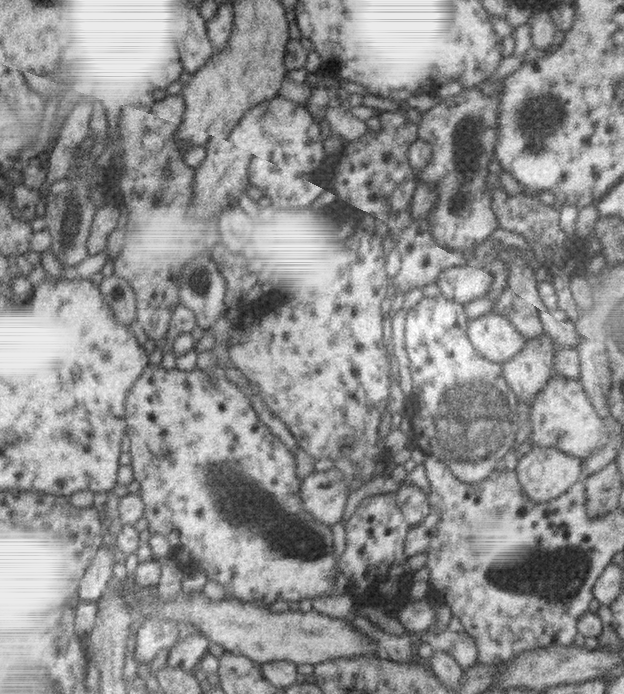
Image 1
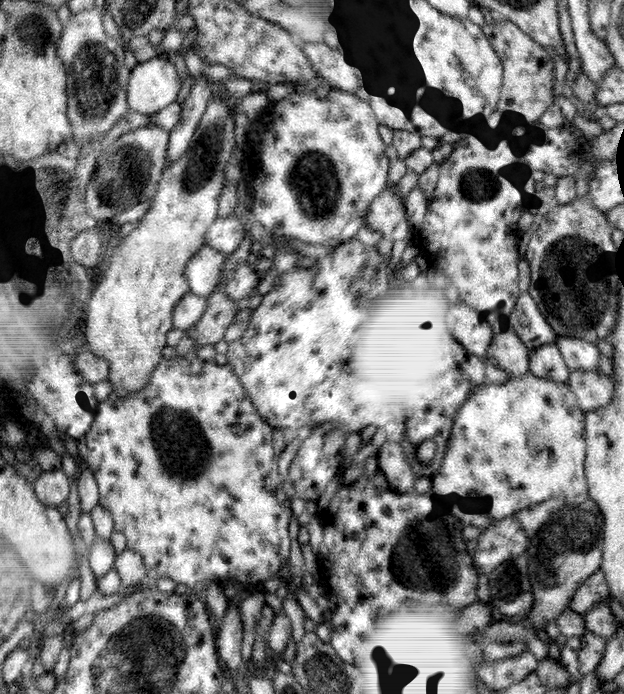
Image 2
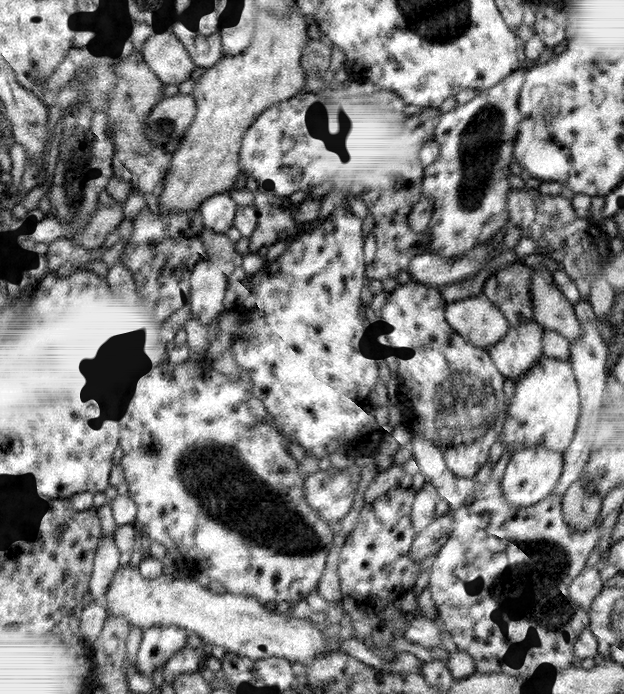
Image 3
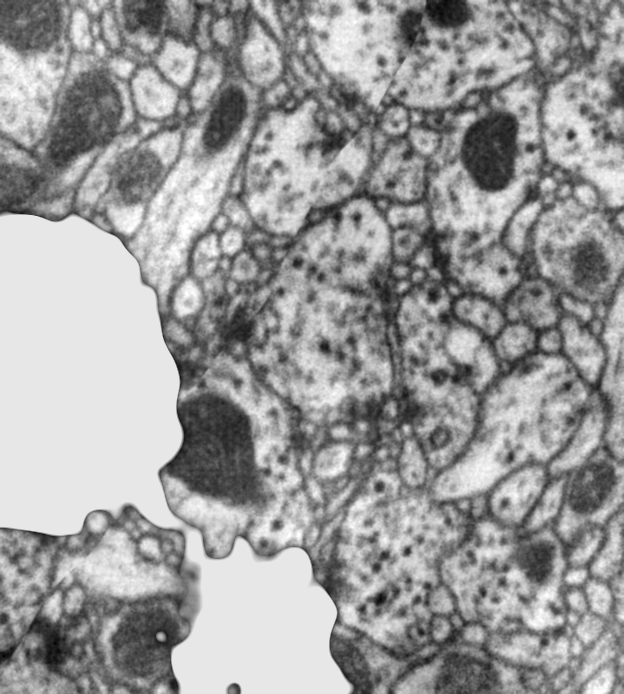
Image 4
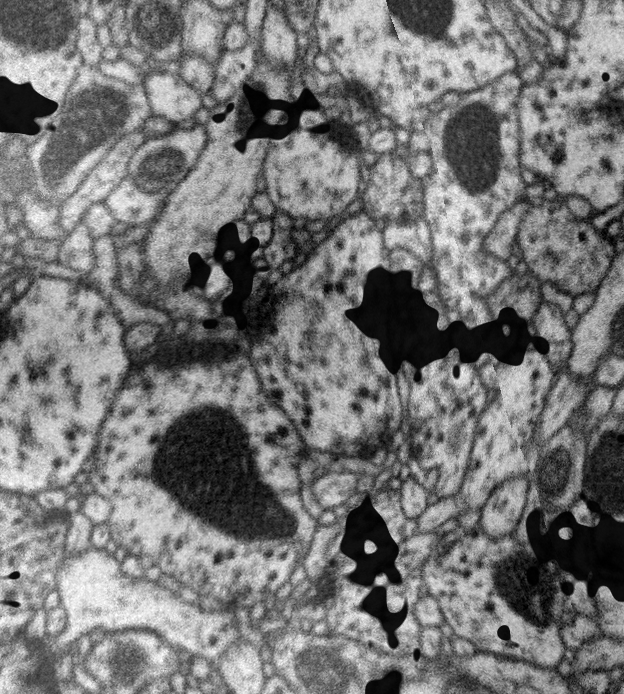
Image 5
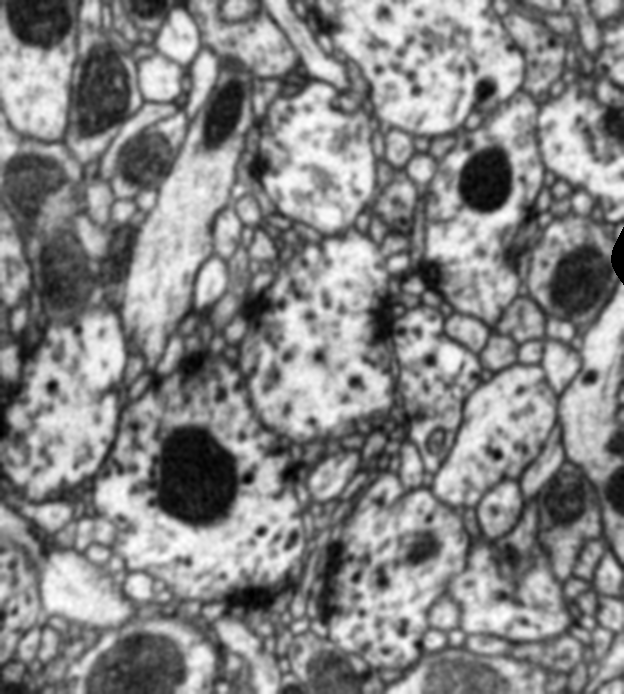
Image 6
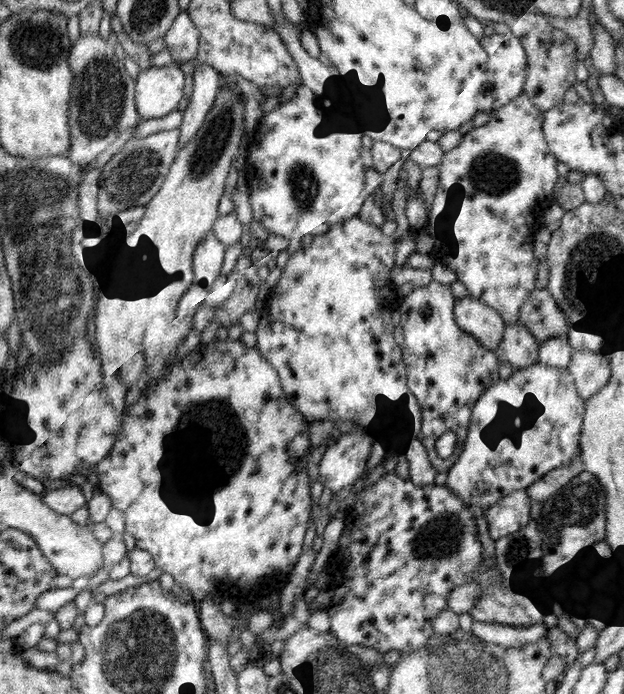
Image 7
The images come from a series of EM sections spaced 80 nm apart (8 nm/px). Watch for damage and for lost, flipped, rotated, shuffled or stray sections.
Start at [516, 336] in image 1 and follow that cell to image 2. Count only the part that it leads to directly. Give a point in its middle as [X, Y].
[472, 330]

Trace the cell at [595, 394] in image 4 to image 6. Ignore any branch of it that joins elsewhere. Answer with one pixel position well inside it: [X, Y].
[543, 469]

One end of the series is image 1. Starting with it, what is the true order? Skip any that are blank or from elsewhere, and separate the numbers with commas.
1, 3, 5, 4, 6, 7, 2

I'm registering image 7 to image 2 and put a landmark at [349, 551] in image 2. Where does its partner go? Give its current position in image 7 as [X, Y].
[366, 540]

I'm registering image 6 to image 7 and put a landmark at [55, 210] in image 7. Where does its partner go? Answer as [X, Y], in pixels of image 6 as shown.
[67, 205]

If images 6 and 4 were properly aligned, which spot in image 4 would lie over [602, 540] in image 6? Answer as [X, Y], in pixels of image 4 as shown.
[608, 535]

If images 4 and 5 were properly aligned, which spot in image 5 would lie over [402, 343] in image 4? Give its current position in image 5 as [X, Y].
[407, 380]

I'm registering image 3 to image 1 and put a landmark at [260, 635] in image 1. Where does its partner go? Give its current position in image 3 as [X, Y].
[258, 633]

